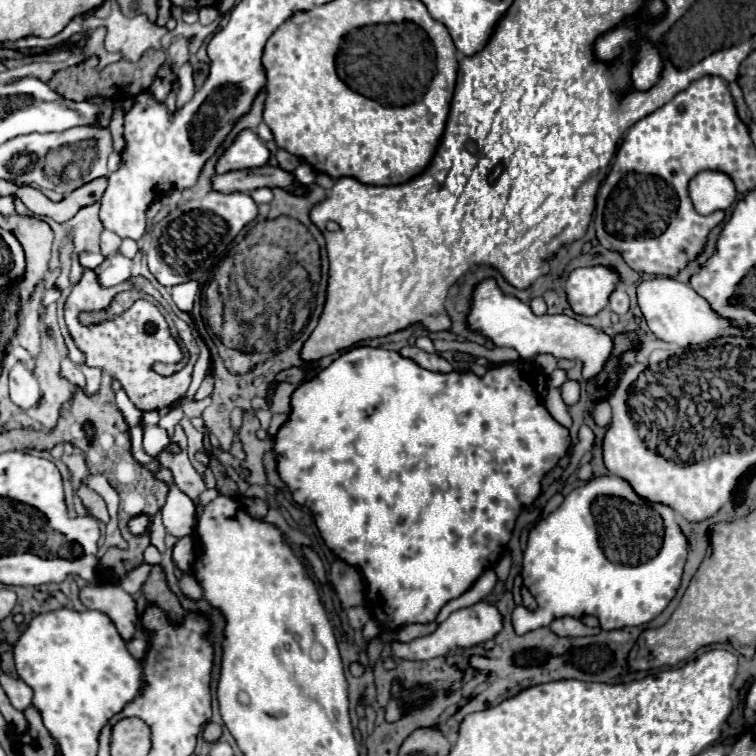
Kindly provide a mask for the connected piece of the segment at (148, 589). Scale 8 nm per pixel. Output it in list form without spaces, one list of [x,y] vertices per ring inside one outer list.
[[[160,564],[152,566],[152,572],[150,572],[148,580],[144,582],[144,596],[150,604],[158,604],[162,610],[166,610],[166,614],[170,616],[172,622],[180,622],[184,618],[180,600],[170,590],[170,586],[166,582],[166,572],[162,570]]]

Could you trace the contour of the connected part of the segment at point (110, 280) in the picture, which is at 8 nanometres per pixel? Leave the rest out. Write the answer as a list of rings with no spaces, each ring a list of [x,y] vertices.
[[[114,254],[114,256],[108,256],[94,272],[96,272],[100,286],[110,288],[110,286],[116,286],[116,284],[124,282],[126,278],[130,278],[132,260],[124,258],[122,254]]]

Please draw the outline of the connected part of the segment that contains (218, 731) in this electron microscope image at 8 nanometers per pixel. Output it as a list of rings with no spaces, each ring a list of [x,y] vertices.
[[[208,722],[206,728],[204,728],[204,740],[216,742],[216,740],[220,740],[220,736],[222,736],[222,726],[214,724],[214,722]]]

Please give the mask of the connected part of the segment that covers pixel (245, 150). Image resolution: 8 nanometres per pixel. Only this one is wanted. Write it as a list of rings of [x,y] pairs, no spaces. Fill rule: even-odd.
[[[242,130],[236,140],[224,150],[224,154],[216,162],[216,174],[224,174],[230,170],[244,170],[244,168],[258,168],[264,166],[270,158],[268,148],[254,130]]]

